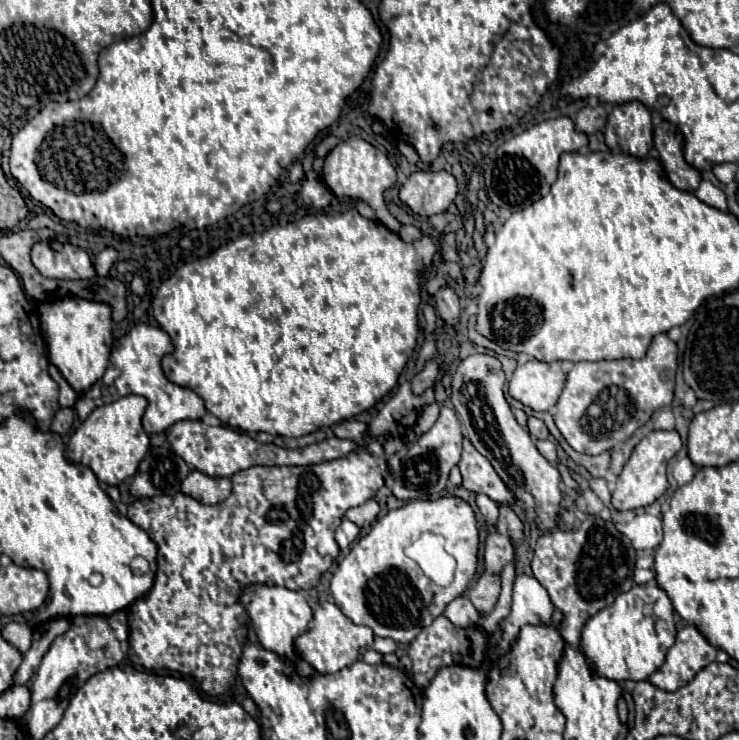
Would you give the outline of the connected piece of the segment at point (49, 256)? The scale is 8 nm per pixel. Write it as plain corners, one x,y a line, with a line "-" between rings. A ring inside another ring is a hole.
39,241
31,251
31,259
43,275
55,279
91,279
97,275
89,255
71,243
55,251
49,247
49,241

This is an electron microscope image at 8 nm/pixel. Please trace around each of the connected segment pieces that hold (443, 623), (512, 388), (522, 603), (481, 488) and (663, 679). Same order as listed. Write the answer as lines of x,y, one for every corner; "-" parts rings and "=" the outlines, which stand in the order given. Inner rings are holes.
443,615
437,617
429,627
425,627
411,643
407,649
407,655
411,657
411,671
413,671
413,681
421,689
427,687
427,683
435,677
435,673
453,663
461,665
475,665
475,661
483,661
487,651
487,637
481,633
477,627
471,629
457,629
449,619
=
531,359
517,365
509,381
509,393
523,405
529,405
533,411
549,411
557,403
563,383
565,375
559,361
543,363
=
519,573
513,583
513,605
511,615
503,621
503,641
499,643
495,657
509,651
511,643
517,639
519,629
527,623
549,623
553,613
553,603
547,589
533,577
=
469,439
463,441
463,457
459,461
459,469
463,475
463,487
475,493
485,493
497,503
517,503
509,487
501,481
493,465
483,457
=
687,625
677,633
675,645
667,651
665,663
649,677
649,681
663,691
677,691
687,685
699,669
715,661
717,647
713,647
697,627

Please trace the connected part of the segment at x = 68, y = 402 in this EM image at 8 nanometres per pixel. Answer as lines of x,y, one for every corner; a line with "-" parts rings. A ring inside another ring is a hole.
51,363
49,365
49,375
57,381
57,385
59,385
59,389
61,389
61,393
59,393
59,403
61,403
61,407
73,407
73,403
77,401
77,393
73,391
73,387
65,381
65,377
59,373
59,369

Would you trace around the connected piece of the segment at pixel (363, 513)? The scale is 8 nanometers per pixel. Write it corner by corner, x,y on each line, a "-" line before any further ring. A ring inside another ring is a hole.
369,499
369,501
365,501
363,505
357,505
357,507
349,509
349,511
345,513
345,517
347,517
349,521
353,521
355,525
359,525
361,529
367,529
367,527
377,519
377,513
379,513
377,501
375,501
375,499

